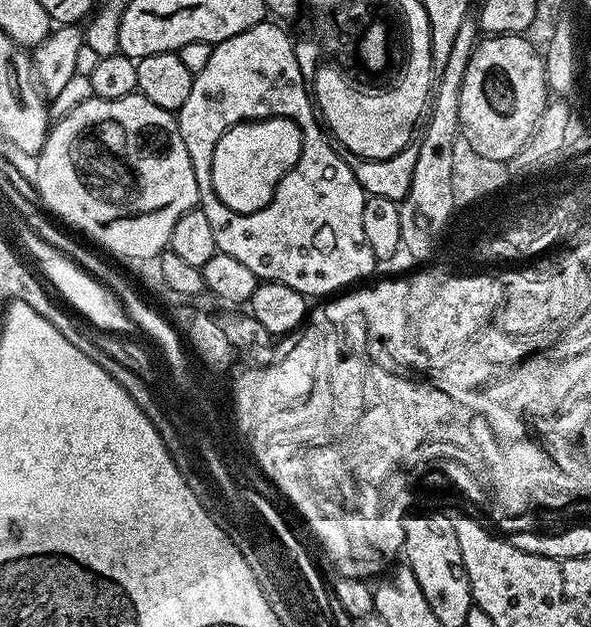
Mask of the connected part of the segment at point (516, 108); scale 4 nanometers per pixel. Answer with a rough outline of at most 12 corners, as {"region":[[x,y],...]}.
{"region":[[521,33],[482,38],[459,131],[491,161],[524,149],[551,95]]}

